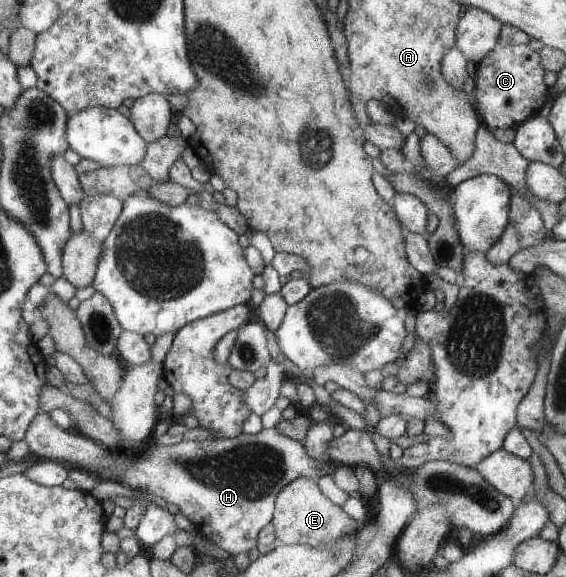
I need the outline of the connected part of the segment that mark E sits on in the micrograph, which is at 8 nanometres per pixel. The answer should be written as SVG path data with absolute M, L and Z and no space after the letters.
M302 476L290 482L279 493L276 500L276 511L272 523L276 528L278 540L285 545L305 544L318 545L327 540L334 543L353 531L359 530L361 523L353 520L343 508L331 502L319 488L317 479Z

